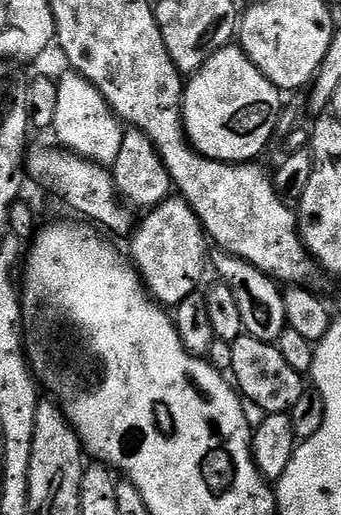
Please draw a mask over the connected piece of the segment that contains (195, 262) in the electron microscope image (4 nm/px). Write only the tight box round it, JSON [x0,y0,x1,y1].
[130,197,210,309]

